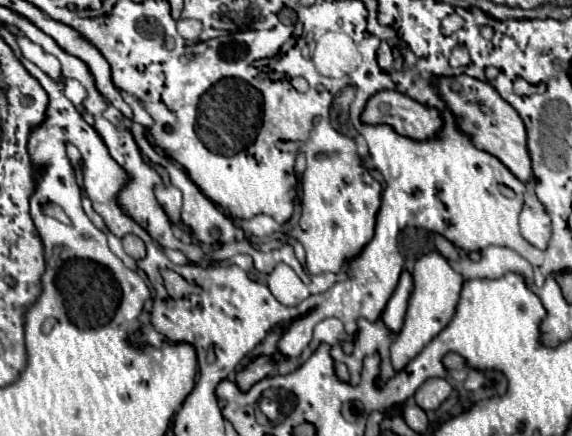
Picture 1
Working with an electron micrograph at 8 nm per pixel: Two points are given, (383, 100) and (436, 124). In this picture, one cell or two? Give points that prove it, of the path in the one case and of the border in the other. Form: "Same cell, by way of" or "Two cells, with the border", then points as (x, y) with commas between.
Same cell, by way of (405, 103)

